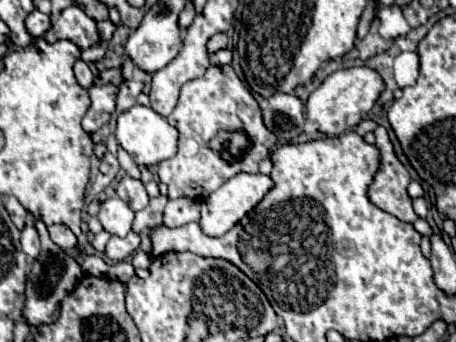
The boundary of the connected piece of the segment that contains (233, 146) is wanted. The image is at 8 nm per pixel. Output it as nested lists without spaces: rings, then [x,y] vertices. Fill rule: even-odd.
[[[211,65],[203,77],[185,83],[167,123],[179,131],[177,155],[157,165],[159,179],[169,187],[169,199],[207,199],[233,175],[241,171],[257,173],[259,161],[269,157],[269,147],[277,143],[277,137],[263,125],[255,97],[245,89],[231,65]]]

